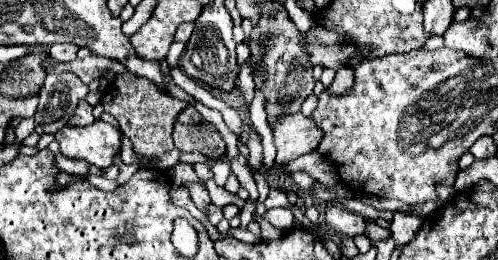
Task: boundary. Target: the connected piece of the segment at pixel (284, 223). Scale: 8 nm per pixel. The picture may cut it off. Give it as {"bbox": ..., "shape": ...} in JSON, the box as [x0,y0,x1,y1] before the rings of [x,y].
{"bbox":[262,208,294,232],"shape":[[[270,208],[270,210],[266,210],[262,214],[262,218],[266,222],[270,222],[274,228],[282,230],[282,232],[290,230],[292,224],[294,224],[294,214],[288,208]]]}

